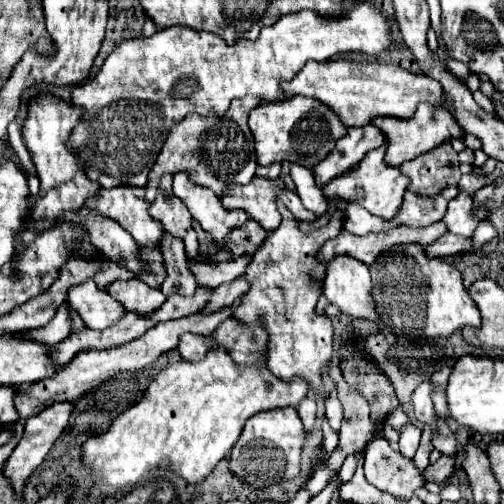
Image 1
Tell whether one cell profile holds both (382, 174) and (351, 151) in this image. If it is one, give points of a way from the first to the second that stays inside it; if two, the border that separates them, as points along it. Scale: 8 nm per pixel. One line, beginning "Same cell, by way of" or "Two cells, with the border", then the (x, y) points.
Two cells, with the border (322, 186), (350, 172), (350, 170), (355, 168), (356, 164), (359, 164), (364, 159), (364, 156), (369, 151), (384, 146)

